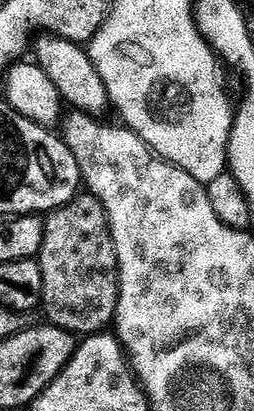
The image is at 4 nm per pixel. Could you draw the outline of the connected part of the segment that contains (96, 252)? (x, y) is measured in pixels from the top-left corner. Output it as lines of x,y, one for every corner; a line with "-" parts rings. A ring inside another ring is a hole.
79,194
77,197
45,216
44,241
36,262
42,274
42,301
46,315
53,326
70,332
75,337
89,337
105,332
114,322
118,308
118,258
114,238
110,236
110,219
104,205
95,195

